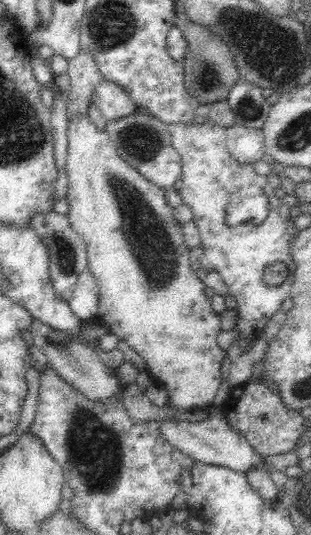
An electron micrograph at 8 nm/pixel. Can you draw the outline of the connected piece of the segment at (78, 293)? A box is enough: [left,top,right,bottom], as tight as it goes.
[68,269,98,318]

